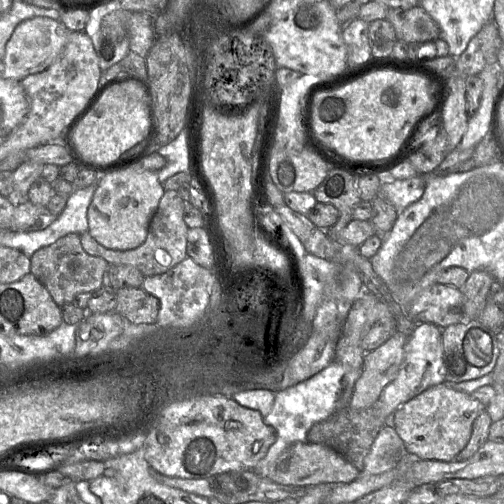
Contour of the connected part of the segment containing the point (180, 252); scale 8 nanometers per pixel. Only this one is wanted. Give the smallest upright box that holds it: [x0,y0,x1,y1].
[80,190,188,277]

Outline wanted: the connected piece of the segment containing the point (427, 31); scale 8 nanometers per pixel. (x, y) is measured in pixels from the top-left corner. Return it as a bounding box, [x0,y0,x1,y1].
[386,5,441,44]

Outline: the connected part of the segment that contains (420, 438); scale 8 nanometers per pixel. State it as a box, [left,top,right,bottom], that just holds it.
[391,384,486,462]

